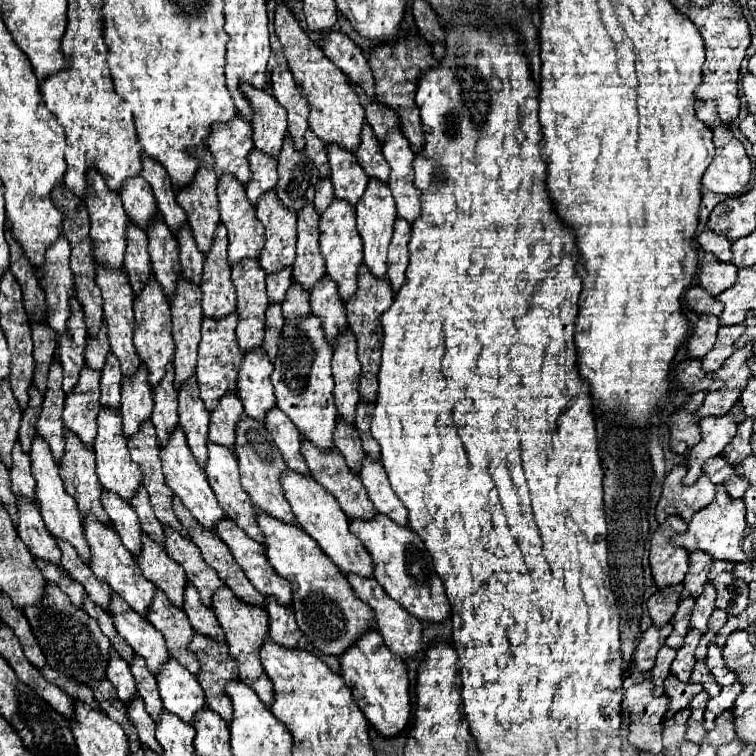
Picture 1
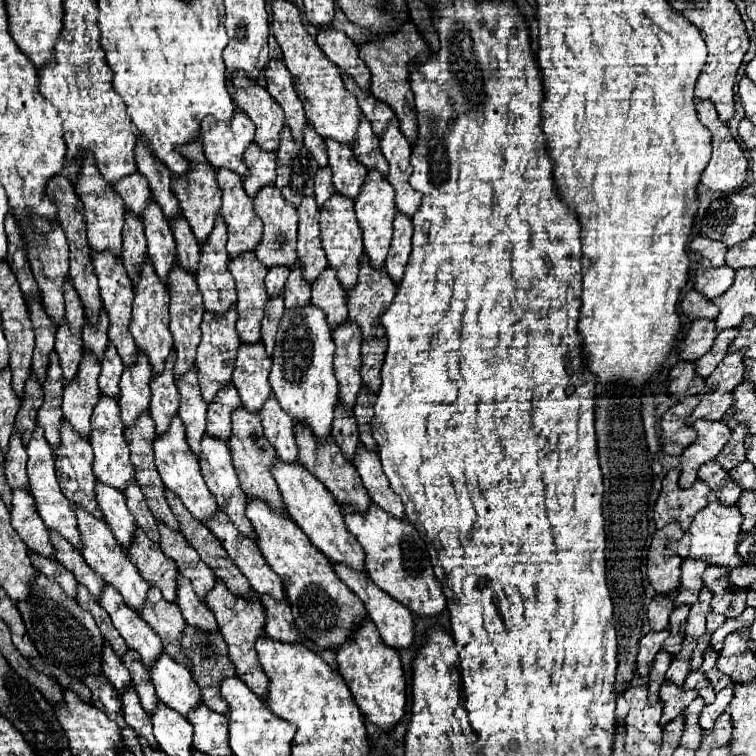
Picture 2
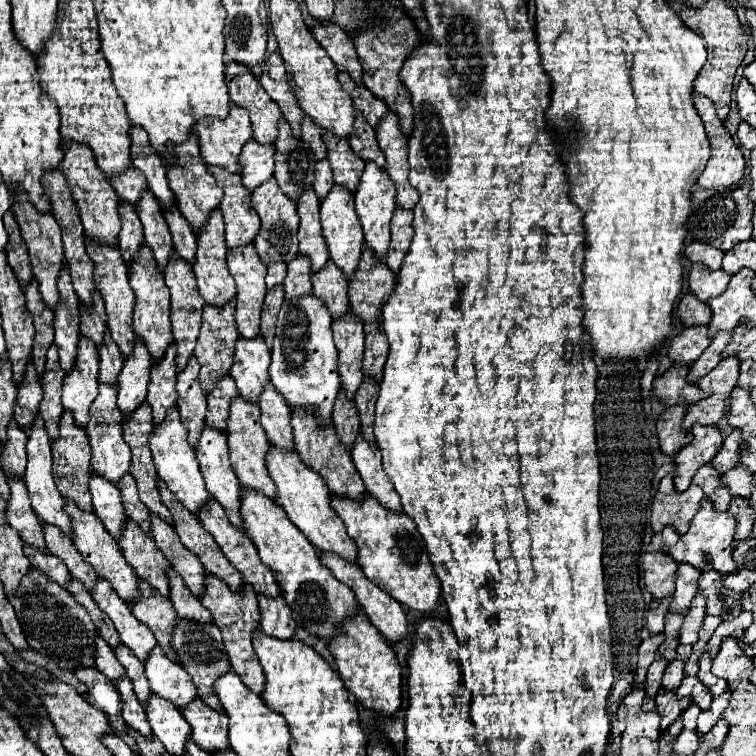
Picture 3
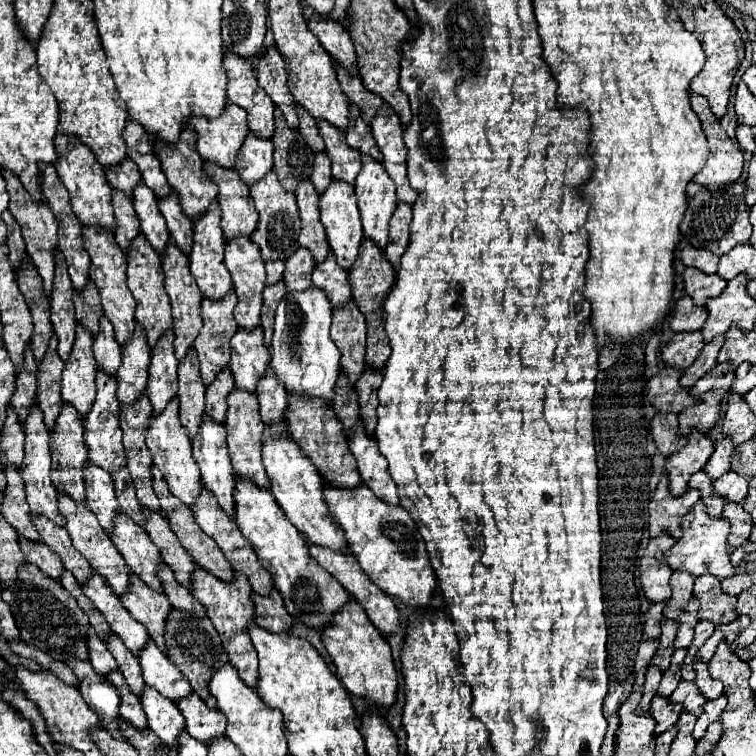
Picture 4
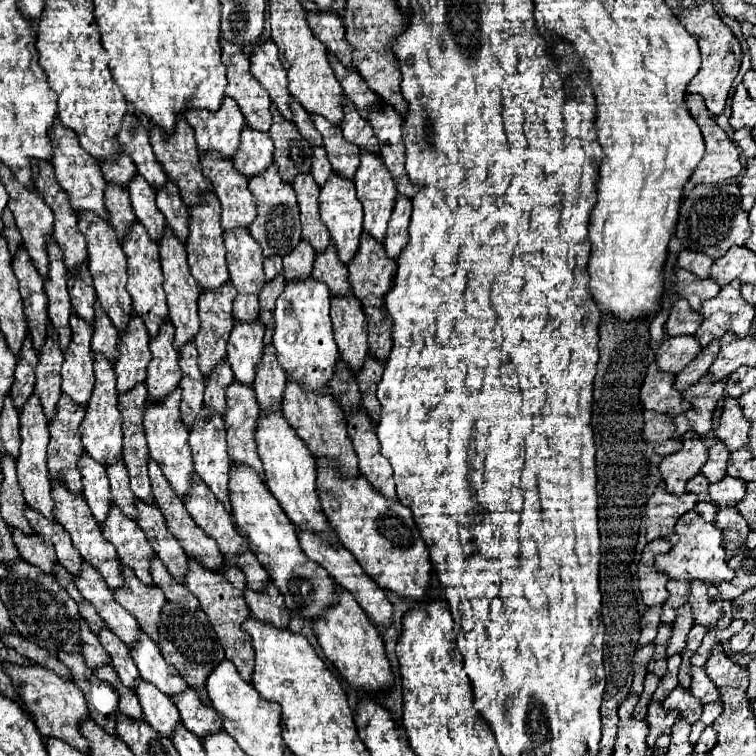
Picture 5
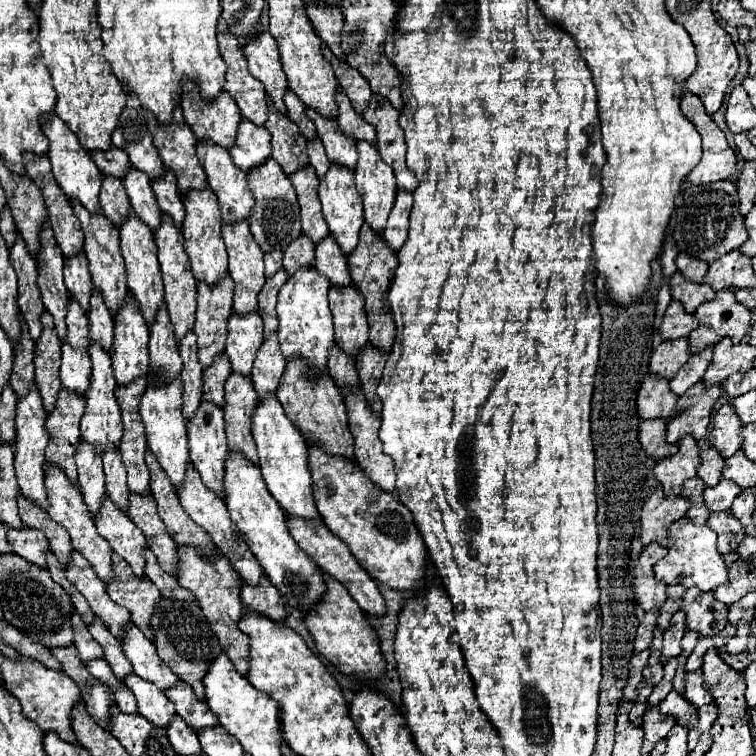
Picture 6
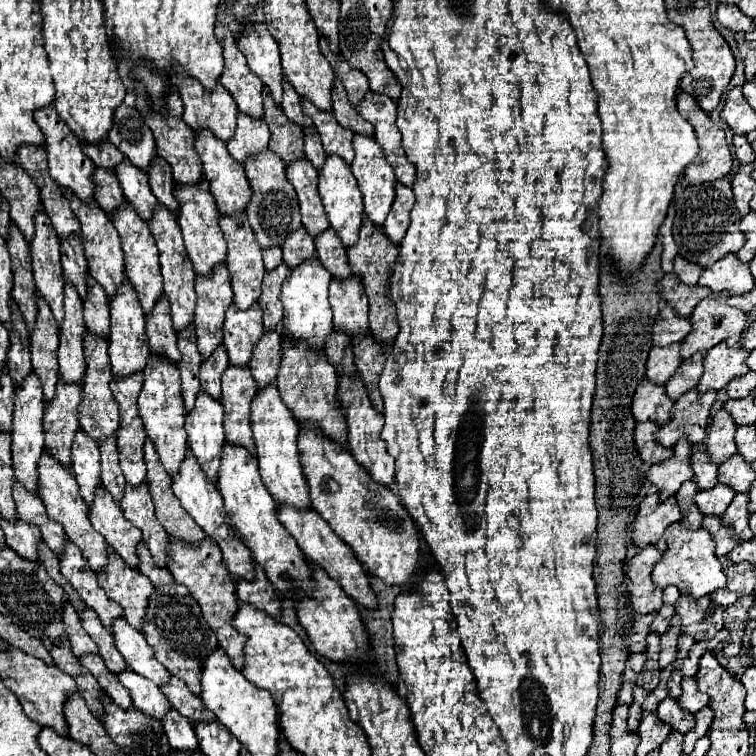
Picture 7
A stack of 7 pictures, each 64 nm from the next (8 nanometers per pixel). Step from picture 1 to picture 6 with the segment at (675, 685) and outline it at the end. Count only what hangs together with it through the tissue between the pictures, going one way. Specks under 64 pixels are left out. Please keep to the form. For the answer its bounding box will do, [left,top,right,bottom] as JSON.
[642,706,676,752]

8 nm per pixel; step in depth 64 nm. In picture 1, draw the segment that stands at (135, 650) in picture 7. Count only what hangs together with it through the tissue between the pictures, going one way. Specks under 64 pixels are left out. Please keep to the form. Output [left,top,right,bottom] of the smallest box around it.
[156,658,206,724]

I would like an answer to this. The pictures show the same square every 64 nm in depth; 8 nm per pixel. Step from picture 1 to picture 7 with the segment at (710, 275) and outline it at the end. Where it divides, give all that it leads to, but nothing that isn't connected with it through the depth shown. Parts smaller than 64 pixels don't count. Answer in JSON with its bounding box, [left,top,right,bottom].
[660,272,712,318]

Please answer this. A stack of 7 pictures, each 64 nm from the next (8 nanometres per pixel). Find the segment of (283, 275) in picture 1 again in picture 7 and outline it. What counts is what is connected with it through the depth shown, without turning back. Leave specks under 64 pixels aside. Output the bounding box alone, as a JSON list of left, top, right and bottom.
[264,248,282,272]

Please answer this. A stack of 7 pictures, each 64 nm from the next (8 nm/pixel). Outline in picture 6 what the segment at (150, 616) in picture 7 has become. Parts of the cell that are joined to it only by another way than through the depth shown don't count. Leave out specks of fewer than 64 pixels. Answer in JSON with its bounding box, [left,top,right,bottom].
[150,598,222,702]

